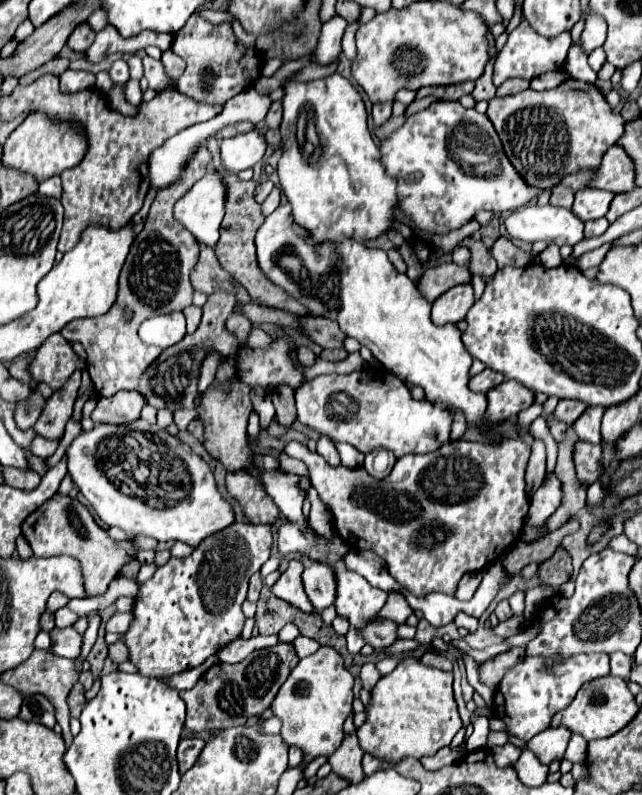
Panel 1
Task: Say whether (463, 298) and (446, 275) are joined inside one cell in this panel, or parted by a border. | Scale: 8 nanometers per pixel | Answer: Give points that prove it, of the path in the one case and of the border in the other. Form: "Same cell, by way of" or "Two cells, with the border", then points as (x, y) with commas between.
Two cells, with the border (432, 304), (435, 302), (435, 299), (437, 299), (437, 297), (443, 295), (445, 291), (449, 291), (451, 287), (471, 282)

